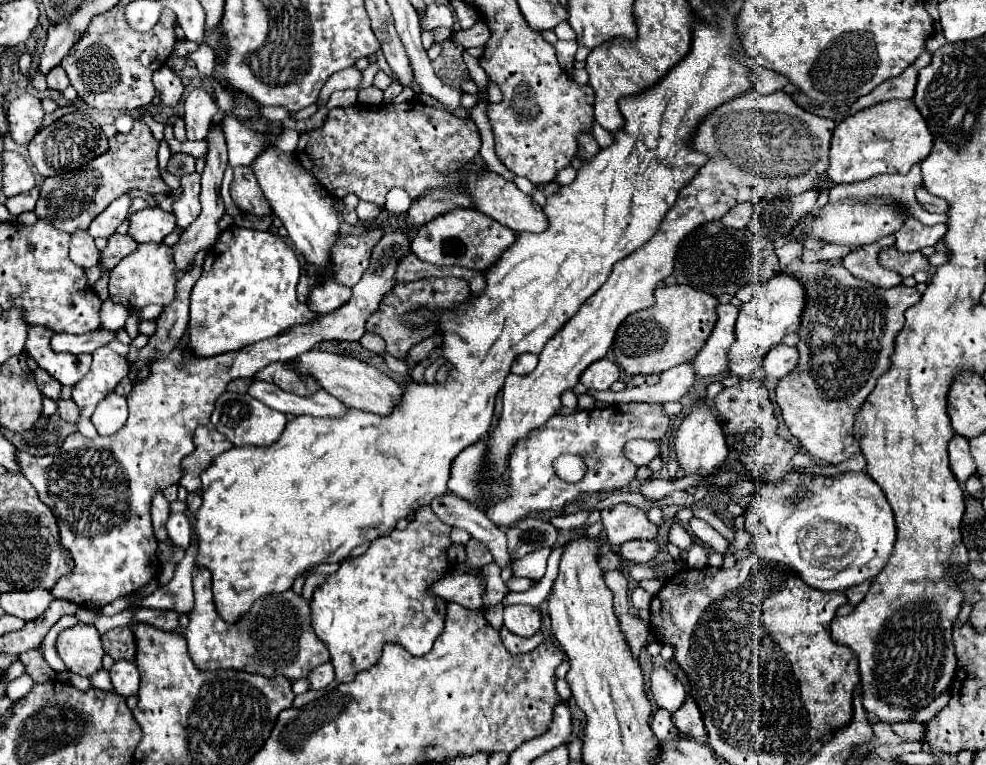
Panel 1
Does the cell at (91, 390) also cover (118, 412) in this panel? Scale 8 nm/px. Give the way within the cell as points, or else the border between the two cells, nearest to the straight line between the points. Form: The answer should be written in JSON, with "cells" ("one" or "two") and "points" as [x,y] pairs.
{"cells":"two","points":[[98,435],[96,427],[92,423],[92,415],[94,415],[94,411],[100,404],[100,401],[103,401],[110,393],[114,392]]}

